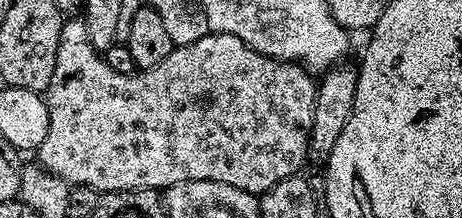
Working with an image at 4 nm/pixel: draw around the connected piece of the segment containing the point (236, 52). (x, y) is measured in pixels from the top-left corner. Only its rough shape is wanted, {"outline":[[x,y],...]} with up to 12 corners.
{"outline":[[64,18],[37,163],[100,193],[308,162],[302,63],[211,31],[132,75]]}

